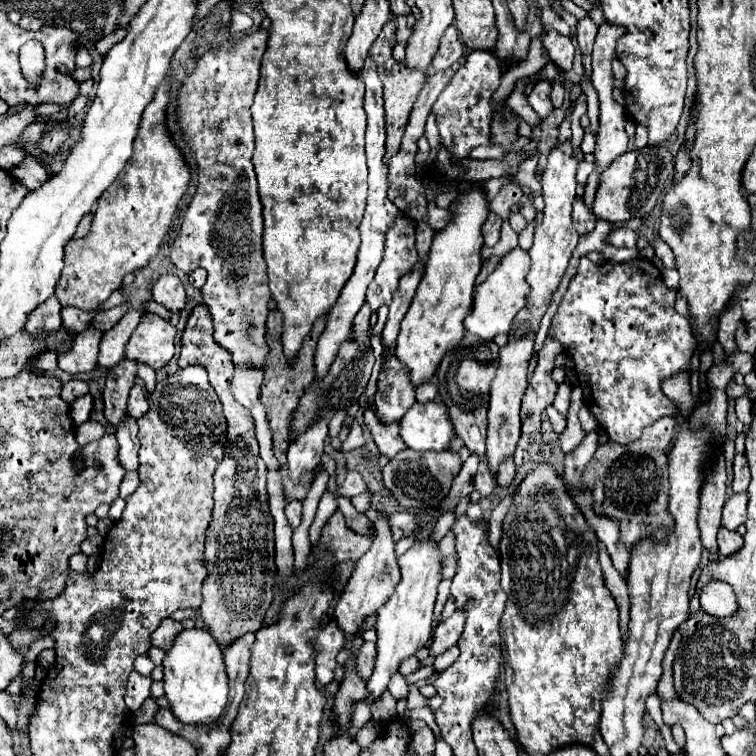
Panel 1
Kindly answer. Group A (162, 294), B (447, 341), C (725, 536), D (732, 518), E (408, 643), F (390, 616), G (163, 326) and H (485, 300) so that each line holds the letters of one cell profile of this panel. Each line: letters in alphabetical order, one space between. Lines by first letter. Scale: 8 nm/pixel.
A
B
C
D
E F
G
H

